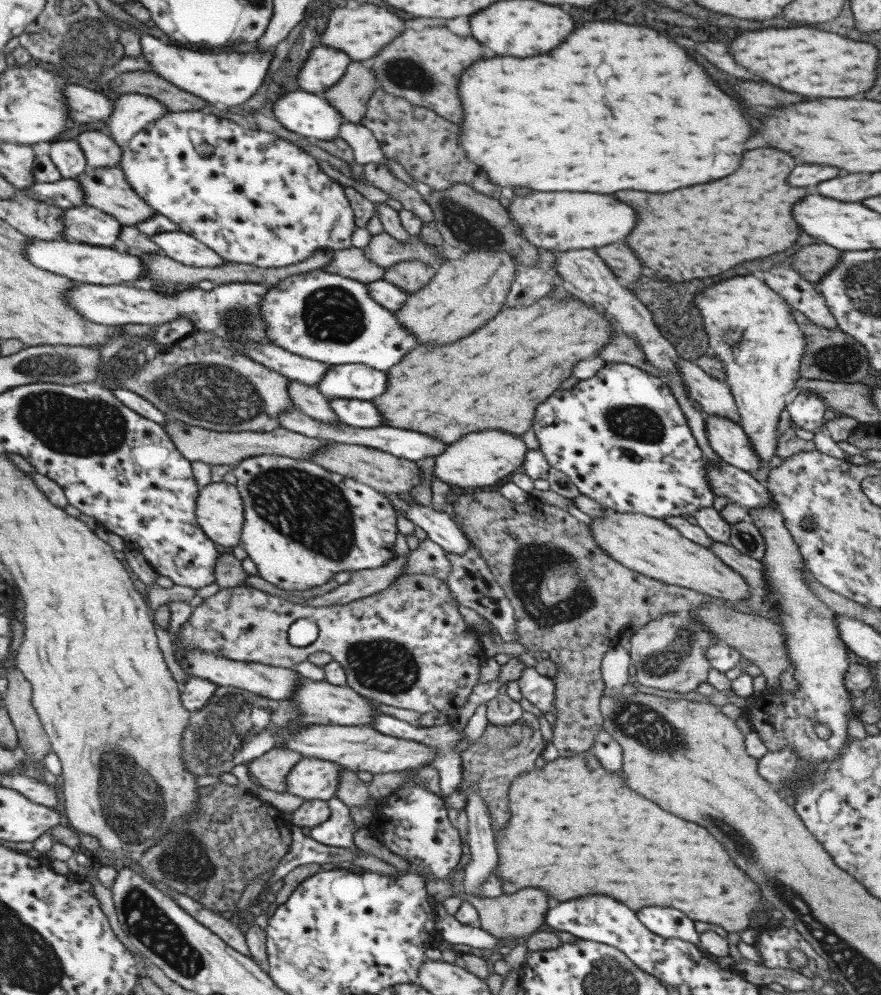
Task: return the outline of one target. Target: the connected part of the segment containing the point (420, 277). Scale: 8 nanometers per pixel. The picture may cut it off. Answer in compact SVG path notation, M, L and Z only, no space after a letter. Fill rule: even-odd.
M405 260L385 270L383 279L413 295L435 275L436 266L417 260Z

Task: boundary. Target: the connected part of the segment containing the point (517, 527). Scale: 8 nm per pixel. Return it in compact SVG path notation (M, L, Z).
M500 491L464 492L455 503L449 505L449 511L452 512L452 520L456 518L459 528L466 532L467 540L487 561L495 580L512 603L517 620L518 642L524 645L529 654L549 653L550 660L558 666L553 678L557 719L552 741L560 757L591 751L597 734L603 729L599 704L605 691L605 682L601 663L606 652L619 644L622 630L632 626L640 628L669 612L692 611L704 603L716 602L714 597L653 580L615 562L598 546L586 524L568 511L540 499L530 497L527 502L516 504L504 498Z

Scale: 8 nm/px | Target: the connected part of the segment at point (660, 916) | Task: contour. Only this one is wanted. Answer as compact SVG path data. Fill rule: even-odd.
M648 906L638 912L638 918L650 932L662 938L679 938L696 945L700 942L700 935L694 929L694 922L676 908Z

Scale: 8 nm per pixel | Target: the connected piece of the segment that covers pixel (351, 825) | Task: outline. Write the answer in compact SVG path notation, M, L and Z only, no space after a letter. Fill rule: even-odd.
M337 796L327 801L330 818L311 829L311 837L326 846L351 848L354 846L354 832L359 828L350 817L349 806L342 803Z

